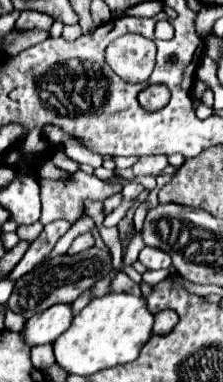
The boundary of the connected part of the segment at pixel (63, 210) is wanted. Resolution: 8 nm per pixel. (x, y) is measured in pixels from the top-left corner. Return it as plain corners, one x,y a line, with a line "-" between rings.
80,170
70,174
68,178
60,178
60,180
44,178
40,182
40,196
42,196
42,216
40,216
40,222
48,224
48,222
54,222
54,220
70,220
70,224
74,224
76,220
80,220
84,216
84,210
86,210
84,202
86,200
102,202
102,200
106,200
108,196
112,196
116,192
122,192
120,180
118,182
104,182
104,180
98,180
96,176
80,172

